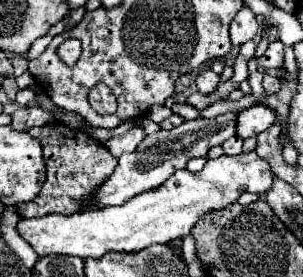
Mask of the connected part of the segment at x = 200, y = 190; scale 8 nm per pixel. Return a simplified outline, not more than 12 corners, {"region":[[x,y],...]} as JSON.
{"region":[[256,151],[176,171],[120,207],[20,219],[40,257],[100,259],[182,239],[262,195]]}

